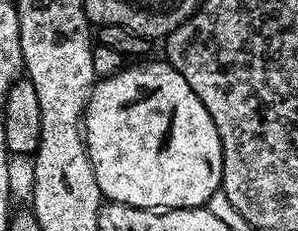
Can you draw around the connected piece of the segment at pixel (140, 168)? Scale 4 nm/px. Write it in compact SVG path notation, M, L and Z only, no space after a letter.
M166 60L131 63L123 69L108 77L100 77L95 86L91 88L91 94L87 100L87 109L83 112L83 128L87 142L87 154L93 163L93 175L97 175L97 187L103 192L108 202L117 204L129 204L133 207L145 207L146 209L202 209L212 195L220 192L223 183L223 148L221 139L217 135L217 127L213 127L213 119L209 119L209 111L193 95L193 87L185 83L185 79Z

